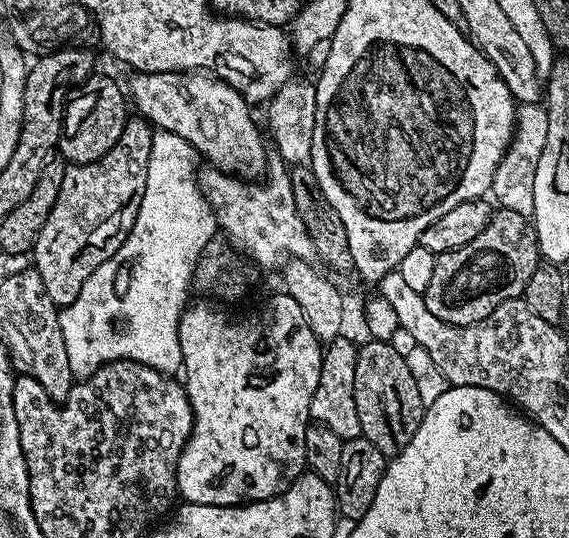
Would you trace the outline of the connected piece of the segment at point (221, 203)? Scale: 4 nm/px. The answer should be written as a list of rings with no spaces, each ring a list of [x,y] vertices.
[[[273,155],[268,158],[267,172],[260,183],[250,183],[212,167],[206,170],[205,174],[200,174],[199,184],[209,206],[216,212],[220,232],[224,240],[251,259],[254,266],[280,270],[290,258],[309,259],[314,256],[311,235],[307,227],[303,227],[303,219],[295,207],[290,170],[280,157]]]

